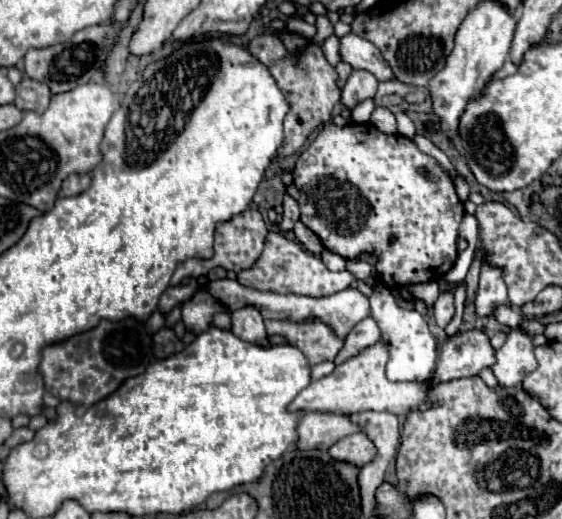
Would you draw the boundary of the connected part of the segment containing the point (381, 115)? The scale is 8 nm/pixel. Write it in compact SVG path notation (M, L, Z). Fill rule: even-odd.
M376 107L372 117L370 117L370 123L380 129L382 133L396 133L396 117L384 109L384 107Z

